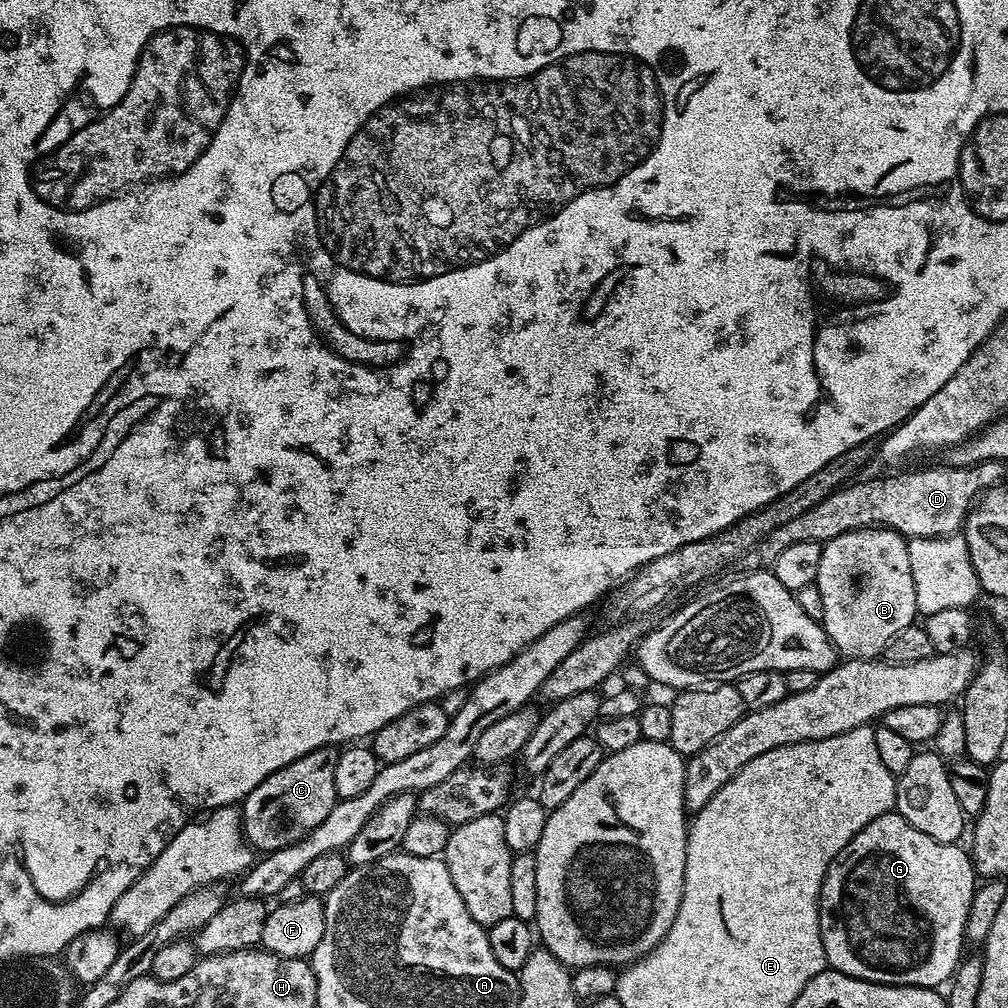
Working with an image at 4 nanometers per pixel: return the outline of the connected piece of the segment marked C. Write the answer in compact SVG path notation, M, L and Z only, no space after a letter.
M332 746L314 750L294 762L290 762L290 766L282 766L282 770L270 774L270 778L263 780L248 797L244 798L242 802L244 835L250 841L253 849L261 848L261 853L269 854L290 846L312 832L326 818L326 814L330 814L330 810L334 810L337 802L334 790L334 766L337 755L337 749Z

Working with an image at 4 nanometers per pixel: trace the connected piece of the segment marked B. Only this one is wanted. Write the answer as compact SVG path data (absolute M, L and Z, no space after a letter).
M863 526L825 541L816 581L823 606L821 624L847 659L879 657L895 634L918 616L908 540L885 526Z

